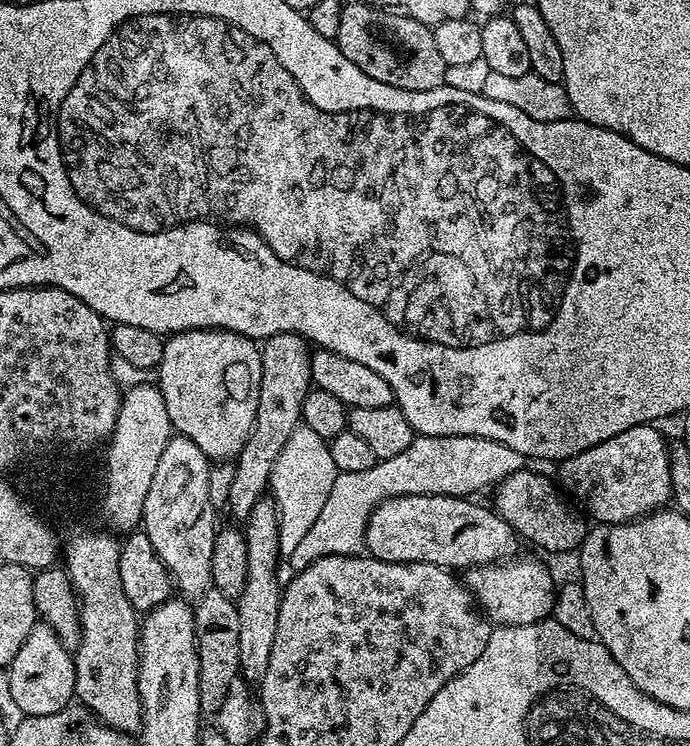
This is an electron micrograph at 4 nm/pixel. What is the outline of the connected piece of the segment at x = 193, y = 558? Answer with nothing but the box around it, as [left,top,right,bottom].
[142,434,218,598]

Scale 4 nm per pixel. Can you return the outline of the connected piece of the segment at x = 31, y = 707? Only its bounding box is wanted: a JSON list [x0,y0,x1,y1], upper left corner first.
[8,622,76,716]

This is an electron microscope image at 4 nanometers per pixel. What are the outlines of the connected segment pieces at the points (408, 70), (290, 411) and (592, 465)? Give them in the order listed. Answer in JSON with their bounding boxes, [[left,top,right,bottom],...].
[[335,2,450,92],[226,332,313,522],[557,424,671,523]]

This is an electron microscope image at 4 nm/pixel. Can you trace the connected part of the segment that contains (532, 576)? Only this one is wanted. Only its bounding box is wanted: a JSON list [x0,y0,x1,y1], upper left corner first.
[462,555,558,626]

